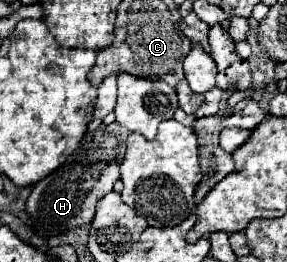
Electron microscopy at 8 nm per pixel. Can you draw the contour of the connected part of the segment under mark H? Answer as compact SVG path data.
M101 125L99 129L95 131L87 131L81 139L81 145L73 151L71 159L67 159L55 173L51 173L49 177L45 177L41 183L37 183L33 189L31 189L31 195L25 203L25 211L27 211L27 217L31 221L29 225L29 231L37 237L51 237L51 235L61 235L61 233L67 233L71 229L77 229L85 223L91 223L93 221L93 215L95 215L95 205L97 201L107 195L115 181L119 179L119 165L125 157L125 139L129 133L123 133L119 135L117 129L121 129L119 125Z

